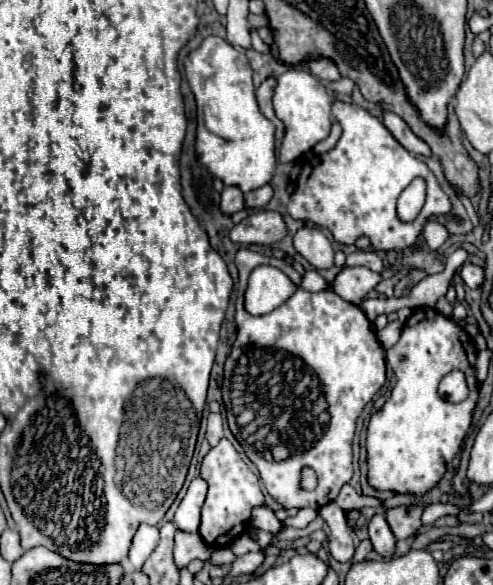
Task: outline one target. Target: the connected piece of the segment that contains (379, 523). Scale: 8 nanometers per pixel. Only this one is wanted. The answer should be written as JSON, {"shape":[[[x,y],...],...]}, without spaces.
{"shape":[[[373,515],[369,521],[369,539],[373,543],[373,551],[381,557],[391,557],[395,553],[395,537],[383,515]]]}

